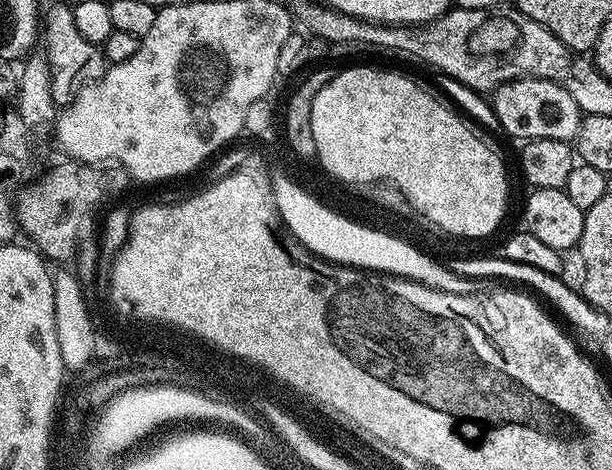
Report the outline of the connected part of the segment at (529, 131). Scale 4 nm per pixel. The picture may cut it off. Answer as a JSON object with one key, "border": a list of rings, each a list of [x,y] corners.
{"border":[[[520,78],[514,82],[505,82],[492,91],[491,105],[502,131],[520,140],[546,138],[572,143],[583,117],[575,100],[571,100],[571,96],[567,96],[559,84],[542,78]]]}

